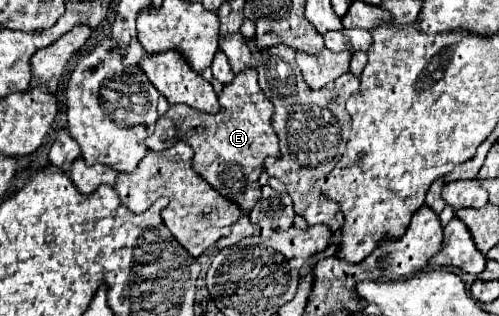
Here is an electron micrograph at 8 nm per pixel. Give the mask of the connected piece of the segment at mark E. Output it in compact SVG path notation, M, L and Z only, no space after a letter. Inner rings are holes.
M247 69L235 75L233 83L225 85L219 103L221 111L217 115L207 115L191 107L187 109L173 105L167 115L159 117L157 129L145 141L145 145L153 151L163 151L177 141L185 141L187 145L191 145L195 151L193 161L199 161L203 167L203 171L197 173L207 175L203 179L207 179L215 191L219 191L225 199L237 203L243 215L249 215L253 205L261 197L261 185L257 181L263 173L265 159L279 157L279 139L271 127L273 103L265 97L263 89L259 87L255 69ZM223 173L225 181L217 181L217 177L223 177Z

